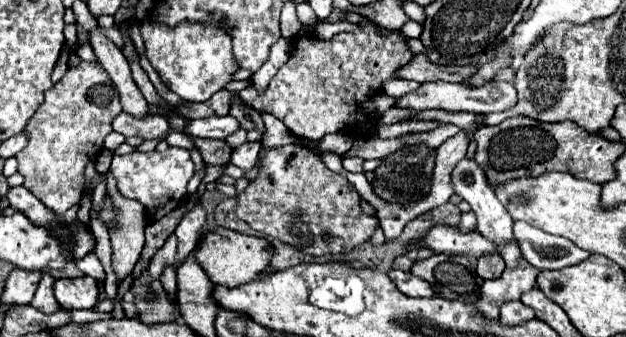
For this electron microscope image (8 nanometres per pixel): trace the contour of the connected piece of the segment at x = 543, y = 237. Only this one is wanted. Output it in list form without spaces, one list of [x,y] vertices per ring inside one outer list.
[[[514,222],[514,236],[520,244],[522,256],[528,260],[528,264],[532,264],[538,270],[558,270],[558,268],[566,268],[566,266],[574,266],[582,260],[586,260],[590,254],[582,248],[578,248],[574,242],[562,238],[562,236],[550,236],[548,232],[534,228],[526,222]]]

